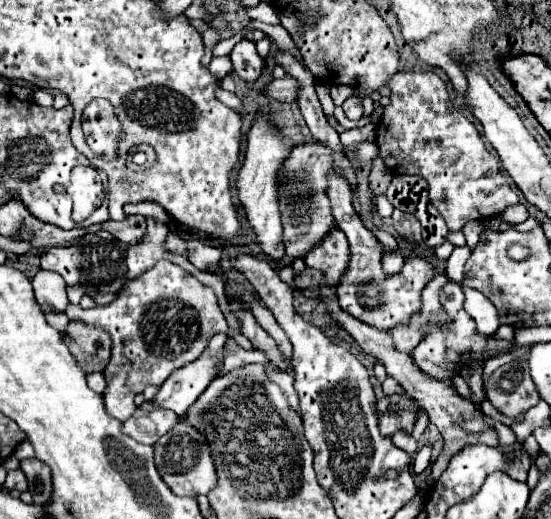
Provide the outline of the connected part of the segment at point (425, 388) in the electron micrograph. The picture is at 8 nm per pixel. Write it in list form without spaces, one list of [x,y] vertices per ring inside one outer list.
[[[335,293],[329,295],[329,297],[325,297],[325,303],[327,303],[327,311],[331,313],[333,321],[335,321],[339,327],[343,327],[343,329],[357,341],[357,345],[359,345],[367,355],[373,355],[375,359],[379,359],[379,361],[385,365],[387,375],[393,377],[393,379],[405,389],[405,393],[407,393],[417,405],[421,405],[421,407],[427,411],[431,423],[433,423],[433,425],[439,429],[439,433],[443,435],[443,439],[445,439],[443,453],[439,455],[439,459],[437,459],[437,461],[433,463],[433,467],[431,467],[431,479],[433,479],[433,483],[439,481],[441,473],[447,469],[449,457],[455,455],[455,453],[459,453],[459,451],[465,449],[467,445],[483,443],[483,445],[489,445],[489,447],[499,447],[499,439],[497,439],[495,431],[491,431],[491,429],[487,429],[487,427],[483,425],[483,413],[479,413],[471,401],[461,399],[461,395],[457,395],[457,391],[451,389],[449,383],[445,383],[445,381],[435,381],[435,379],[425,377],[425,375],[415,367],[415,363],[411,361],[411,357],[409,357],[407,353],[395,351],[393,345],[391,345],[391,335],[389,335],[389,331],[371,329],[371,327],[363,325],[361,321],[357,321],[355,317],[343,315],[343,309],[339,307]]]

